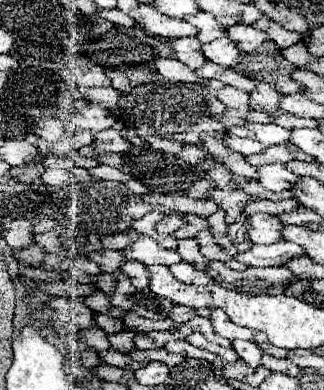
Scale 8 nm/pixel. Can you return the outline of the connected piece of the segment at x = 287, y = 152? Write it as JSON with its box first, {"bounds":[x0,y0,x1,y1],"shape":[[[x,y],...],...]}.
{"bounds":[247,144,307,166],"shape":[[[277,144],[277,146],[269,146],[265,152],[261,154],[253,154],[253,156],[247,156],[247,162],[251,162],[253,166],[263,166],[263,164],[285,164],[289,160],[307,160],[307,156],[303,158],[305,154],[299,152],[295,146],[291,144]]]}

